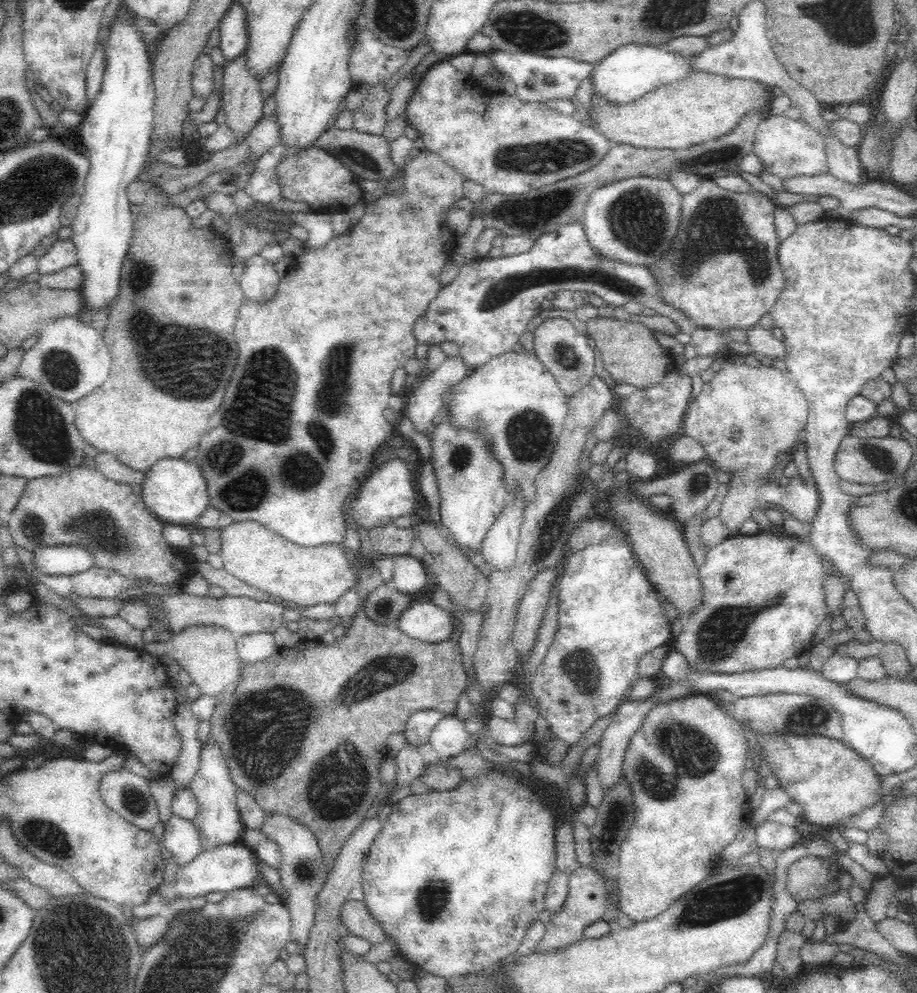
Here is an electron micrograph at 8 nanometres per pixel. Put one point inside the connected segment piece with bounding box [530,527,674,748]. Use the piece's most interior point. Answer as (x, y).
(610, 615)

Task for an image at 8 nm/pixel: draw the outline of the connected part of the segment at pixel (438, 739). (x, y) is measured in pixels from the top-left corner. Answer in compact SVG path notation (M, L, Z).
M445 715L432 729L429 743L437 752L440 761L446 761L464 752L468 745L468 737L464 722L454 715Z

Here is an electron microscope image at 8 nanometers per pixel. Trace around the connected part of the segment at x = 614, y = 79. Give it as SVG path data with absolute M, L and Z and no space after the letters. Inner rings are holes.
M626 44L596 63L589 76L593 96L599 96L612 104L628 104L660 85L674 84L695 72L680 54L650 45Z

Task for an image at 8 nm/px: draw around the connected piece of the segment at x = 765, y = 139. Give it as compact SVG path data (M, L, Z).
M767 115L760 121L755 135L753 153L764 163L764 170L790 178L796 175L820 175L829 172L826 154L826 137L801 118L794 120L784 115Z

